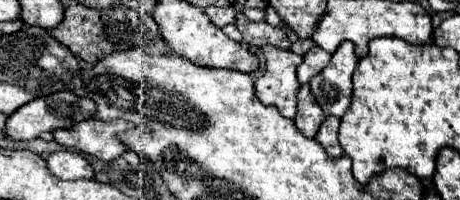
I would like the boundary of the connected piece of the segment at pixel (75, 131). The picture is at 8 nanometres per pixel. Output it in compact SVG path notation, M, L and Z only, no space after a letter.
M92 118L92 120L80 122L68 130L56 130L54 140L68 148L90 154L98 160L112 162L126 152L126 146L122 144L120 134L134 126L136 124L130 124L126 120L102 122L102 120Z

